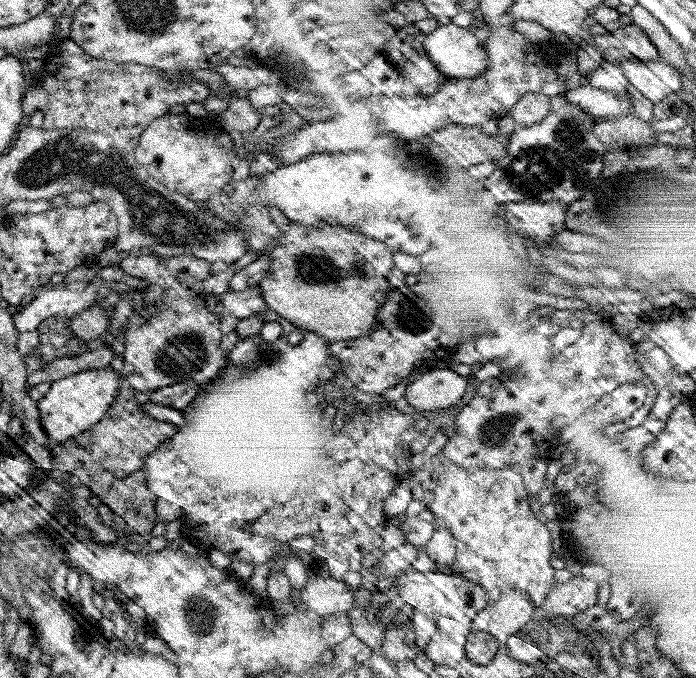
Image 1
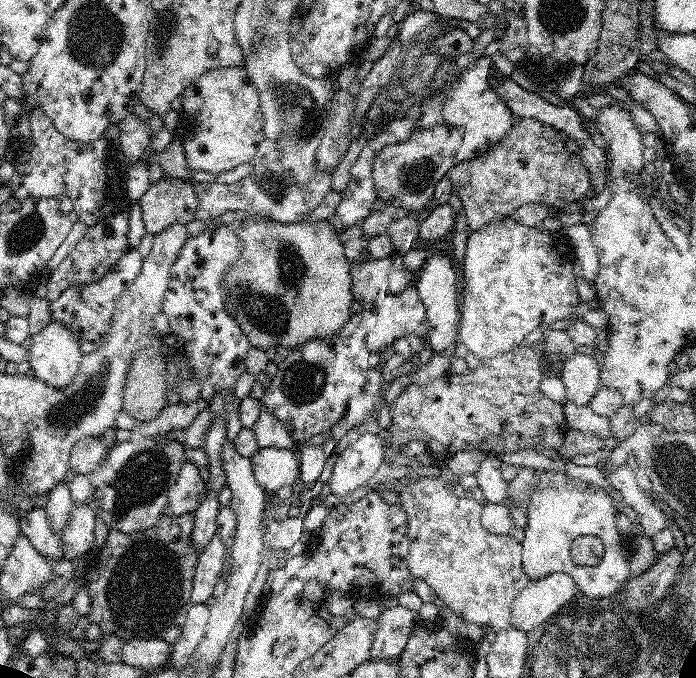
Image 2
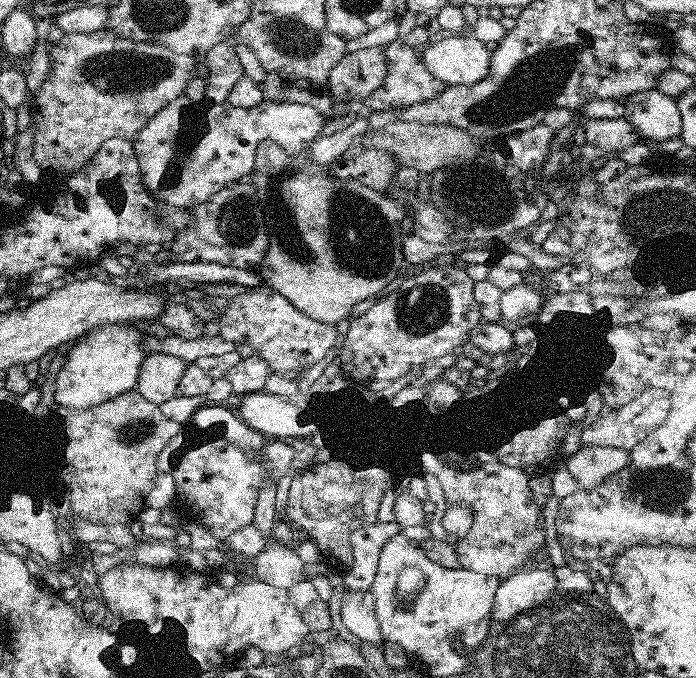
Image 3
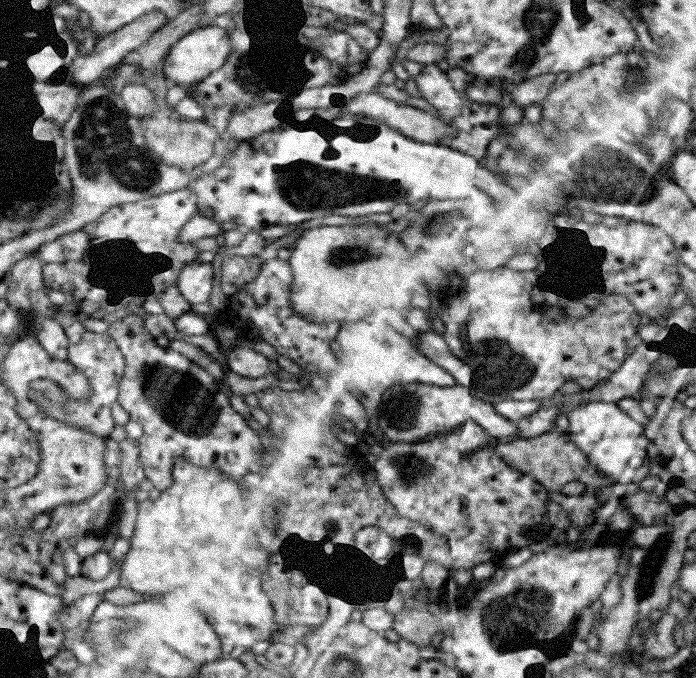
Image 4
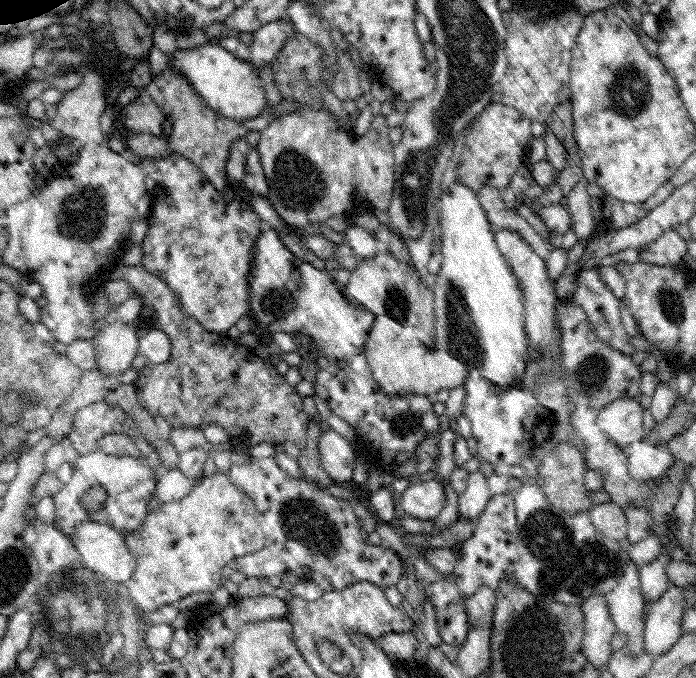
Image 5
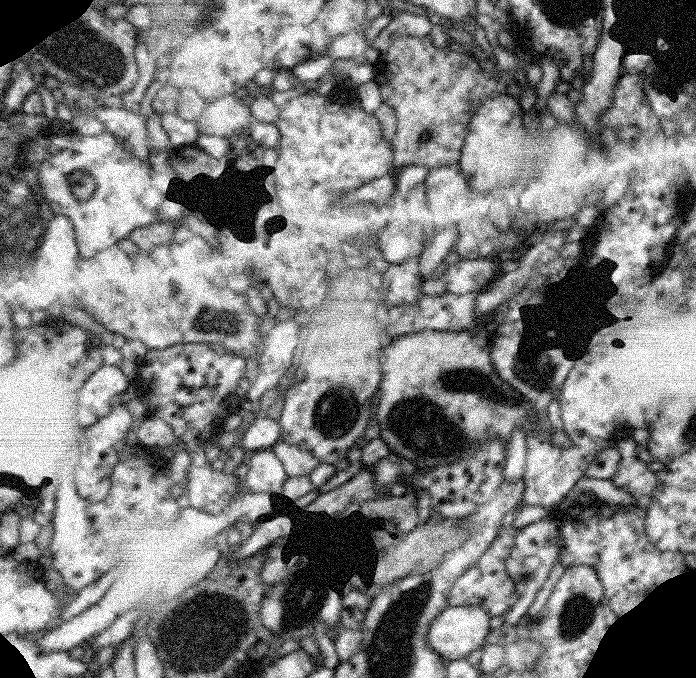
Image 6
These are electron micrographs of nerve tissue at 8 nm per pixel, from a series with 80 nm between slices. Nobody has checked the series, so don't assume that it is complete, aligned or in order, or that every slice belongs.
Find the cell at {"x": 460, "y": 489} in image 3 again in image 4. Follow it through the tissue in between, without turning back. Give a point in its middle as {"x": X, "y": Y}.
{"x": 175, "y": 542}

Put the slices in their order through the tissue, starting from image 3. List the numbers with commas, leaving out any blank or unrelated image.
3, 6, 2, 1, 5, 4

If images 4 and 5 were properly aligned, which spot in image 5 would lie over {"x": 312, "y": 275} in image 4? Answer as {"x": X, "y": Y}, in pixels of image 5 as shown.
{"x": 414, "y": 380}

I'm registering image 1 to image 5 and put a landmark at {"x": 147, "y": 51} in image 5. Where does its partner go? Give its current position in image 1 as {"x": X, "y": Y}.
{"x": 69, "y": 493}

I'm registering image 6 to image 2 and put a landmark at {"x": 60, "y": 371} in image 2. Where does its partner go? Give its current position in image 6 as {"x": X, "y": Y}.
{"x": 434, "y": 635}

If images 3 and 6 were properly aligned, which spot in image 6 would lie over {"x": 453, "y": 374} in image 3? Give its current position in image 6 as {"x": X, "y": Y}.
{"x": 272, "y": 380}

